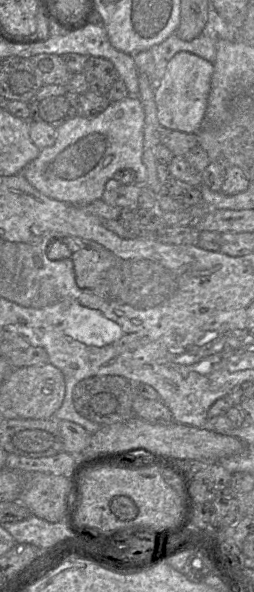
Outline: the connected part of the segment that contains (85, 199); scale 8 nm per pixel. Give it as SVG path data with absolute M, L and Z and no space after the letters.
M130 96L111 102L93 119L76 116L56 128L55 143L41 149L38 157L22 170L22 175L45 196L73 205L86 205L101 199L110 179L119 179L124 184L145 185L144 120L140 99Z

